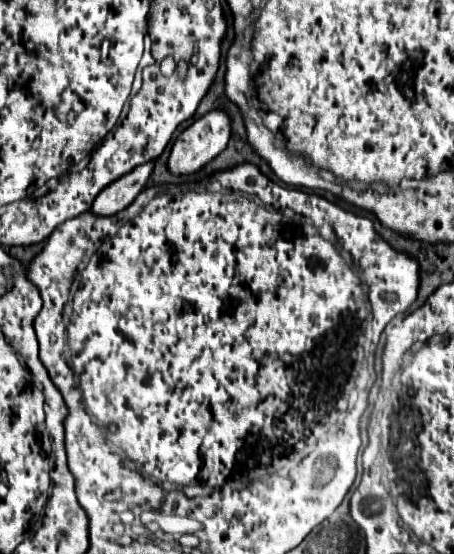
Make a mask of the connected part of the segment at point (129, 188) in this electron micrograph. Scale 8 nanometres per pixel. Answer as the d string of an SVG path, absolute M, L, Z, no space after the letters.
M154 162L142 164L142 166L134 168L130 174L118 178L110 186L106 186L96 196L90 212L96 216L112 216L112 214L120 212L122 208L130 206L130 202L142 192L146 180L152 174L152 168L154 168Z

